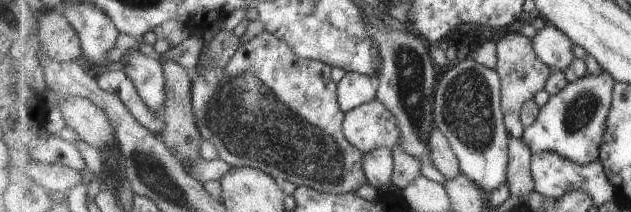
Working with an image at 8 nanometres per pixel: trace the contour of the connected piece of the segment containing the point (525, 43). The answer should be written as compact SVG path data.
M509 33L500 37L497 42L497 64L495 68L503 80L502 106L505 113L505 124L510 136L523 138L526 129L521 120L524 103L535 98L537 92L545 90L545 84L551 76L552 68L537 56L537 52L533 48L533 39L523 36L523 34Z

